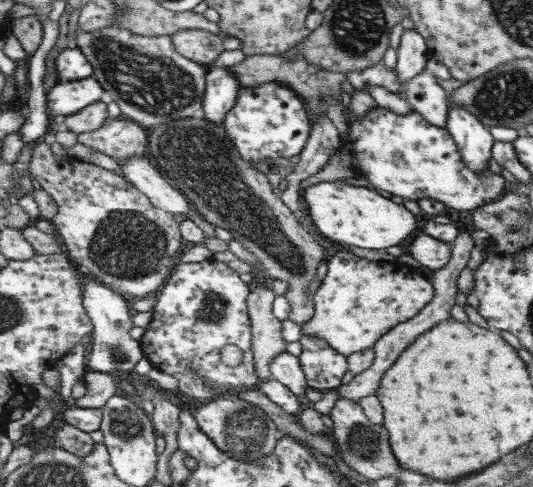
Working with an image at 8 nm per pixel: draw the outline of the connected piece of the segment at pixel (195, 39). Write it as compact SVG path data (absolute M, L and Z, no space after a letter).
M199 29L179 31L172 36L174 48L181 55L209 68L215 66L216 59L225 51L223 38L223 34Z

